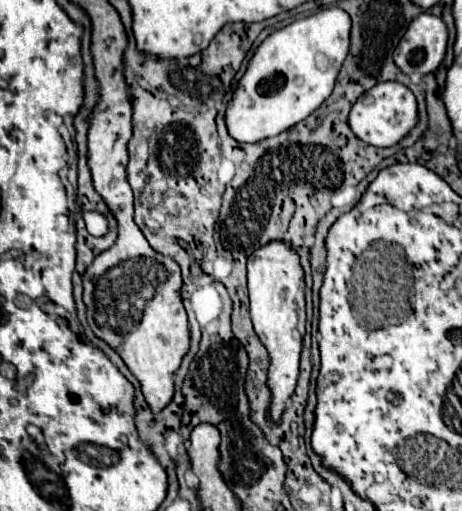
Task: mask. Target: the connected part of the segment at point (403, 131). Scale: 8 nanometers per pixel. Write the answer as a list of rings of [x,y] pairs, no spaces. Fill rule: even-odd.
[[[380,82],[358,98],[358,102],[350,110],[348,122],[352,132],[366,144],[378,148],[390,148],[396,146],[418,124],[418,104],[412,90],[408,90],[404,84]]]

